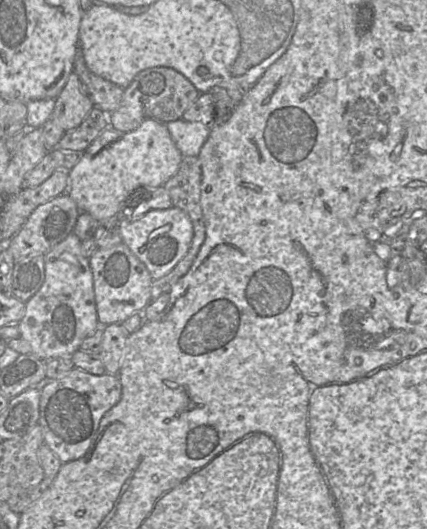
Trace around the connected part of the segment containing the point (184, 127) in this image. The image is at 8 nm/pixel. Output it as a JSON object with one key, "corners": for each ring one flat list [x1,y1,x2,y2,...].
{"corners":[[183,119,170,121,166,123,166,126,184,157,198,156,211,132,210,126]]}

